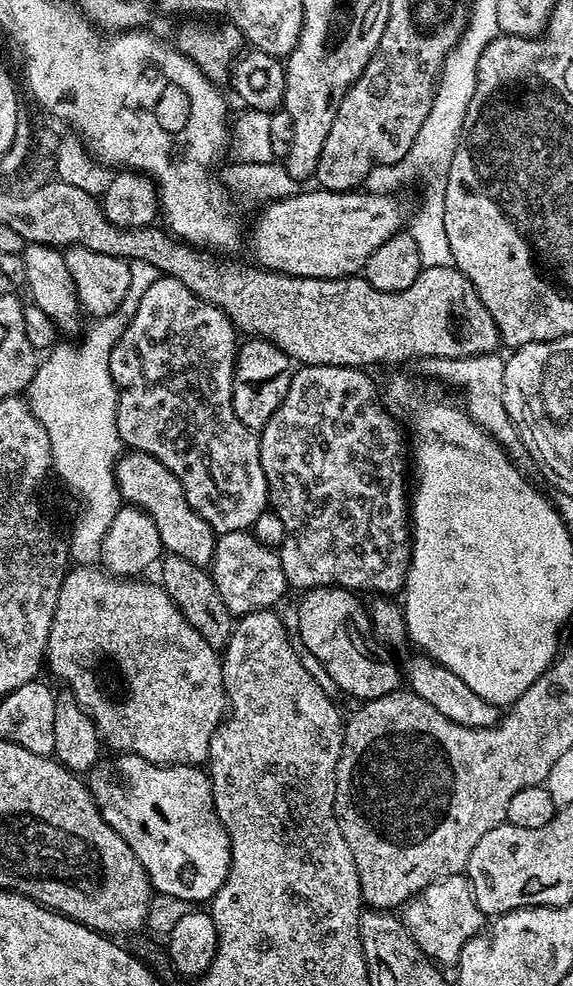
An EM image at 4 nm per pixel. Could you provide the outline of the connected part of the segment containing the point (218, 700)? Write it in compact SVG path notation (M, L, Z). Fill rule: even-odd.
M76 566L71 569L65 575L62 586L60 587L60 593L58 594L58 606L56 607L56 613L52 619L52 625L50 626L50 634L48 635L48 651L46 653L46 668L53 672L60 680L68 680L67 687L70 689L72 697L78 701L82 706L82 710L86 714L92 716L92 721L96 723L96 729L100 731L101 741L105 745L108 744L112 750L119 750L124 754L131 754L133 756L142 756L147 760L154 762L155 764L190 764L193 766L200 766L207 761L208 751L210 750L210 738L214 734L214 730L219 726L221 720L226 715L226 709L228 707L228 698L224 694L224 665L221 657L218 655L217 649L210 646L210 642L206 642L206 638L202 638L202 634L198 634L198 630L194 630L194 626L190 626L190 622L186 622L186 618L178 610L178 606L170 598L170 594L166 594L166 590L156 582L151 584L150 581L144 580L148 578L117 578L115 576L109 576L100 566Z

